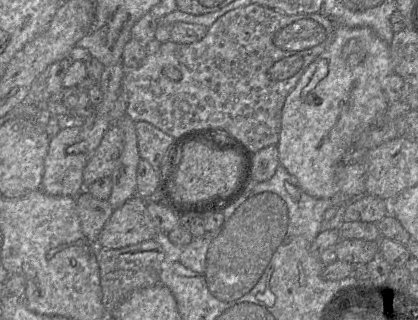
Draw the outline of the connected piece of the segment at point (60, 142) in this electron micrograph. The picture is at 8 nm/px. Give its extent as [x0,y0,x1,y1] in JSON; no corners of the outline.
[41,122,89,197]

